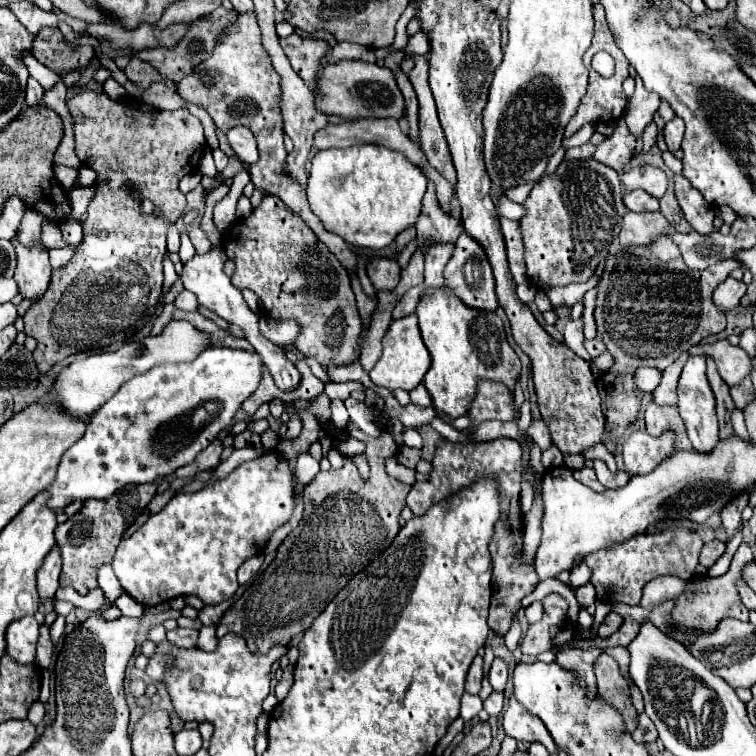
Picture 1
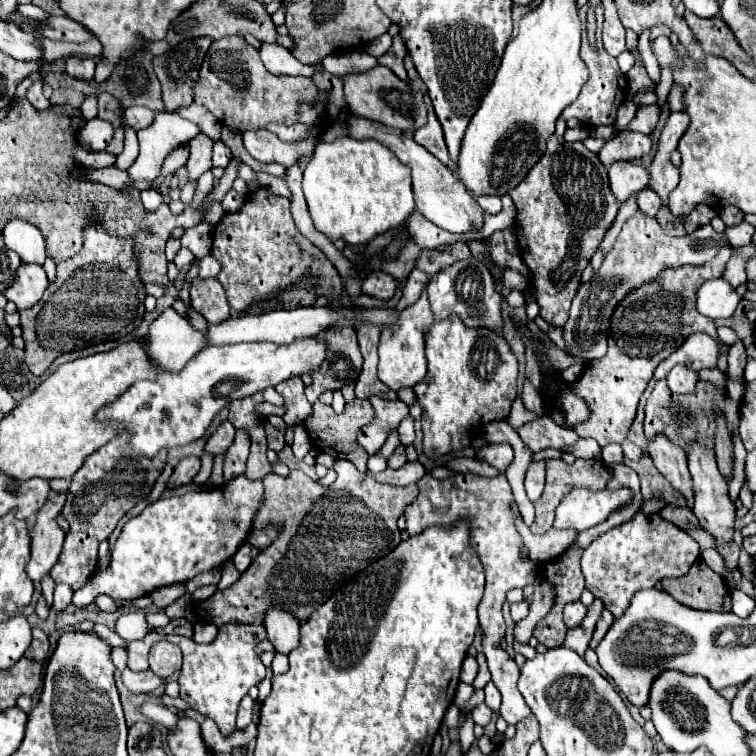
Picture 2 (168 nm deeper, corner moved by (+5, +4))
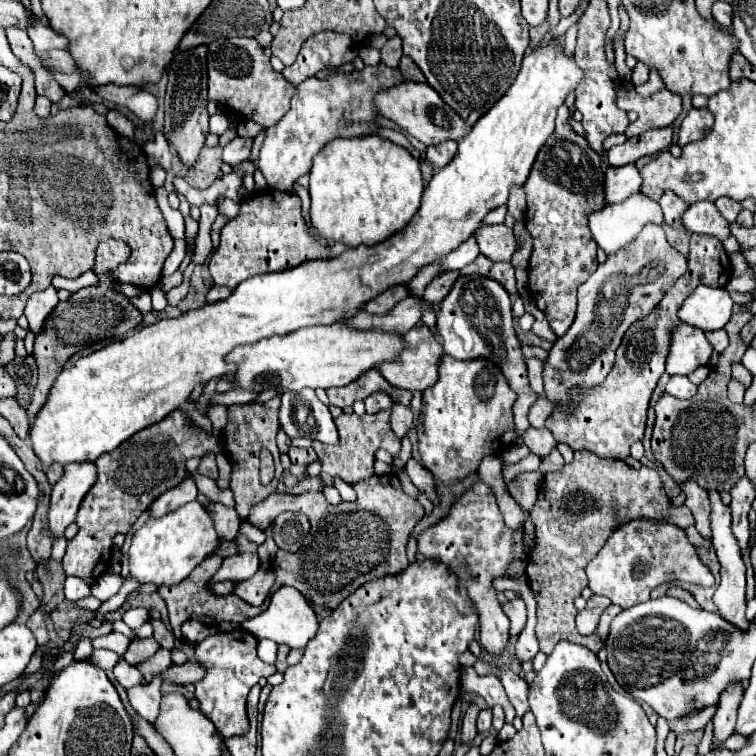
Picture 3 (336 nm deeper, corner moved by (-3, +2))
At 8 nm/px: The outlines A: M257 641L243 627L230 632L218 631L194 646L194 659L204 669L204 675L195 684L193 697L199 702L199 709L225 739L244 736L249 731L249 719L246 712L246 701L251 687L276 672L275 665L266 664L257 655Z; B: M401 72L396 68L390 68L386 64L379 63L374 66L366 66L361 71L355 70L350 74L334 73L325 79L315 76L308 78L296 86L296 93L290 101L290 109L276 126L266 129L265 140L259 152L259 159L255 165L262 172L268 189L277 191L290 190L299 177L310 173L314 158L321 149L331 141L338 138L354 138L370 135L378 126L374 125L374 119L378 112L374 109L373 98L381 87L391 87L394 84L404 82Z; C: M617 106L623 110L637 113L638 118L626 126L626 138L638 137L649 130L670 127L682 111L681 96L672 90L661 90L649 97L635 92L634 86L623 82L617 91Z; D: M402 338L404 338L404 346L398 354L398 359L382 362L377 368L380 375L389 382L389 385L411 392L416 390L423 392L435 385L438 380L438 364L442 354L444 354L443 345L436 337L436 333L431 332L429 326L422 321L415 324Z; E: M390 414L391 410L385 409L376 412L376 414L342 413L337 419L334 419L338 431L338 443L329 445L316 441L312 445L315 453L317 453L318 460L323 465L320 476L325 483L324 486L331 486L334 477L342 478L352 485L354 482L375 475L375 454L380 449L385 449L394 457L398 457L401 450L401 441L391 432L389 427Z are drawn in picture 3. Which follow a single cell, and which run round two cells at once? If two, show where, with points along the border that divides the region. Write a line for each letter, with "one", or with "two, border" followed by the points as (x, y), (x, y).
A: one
B: one
C: one
D: one
E: one

